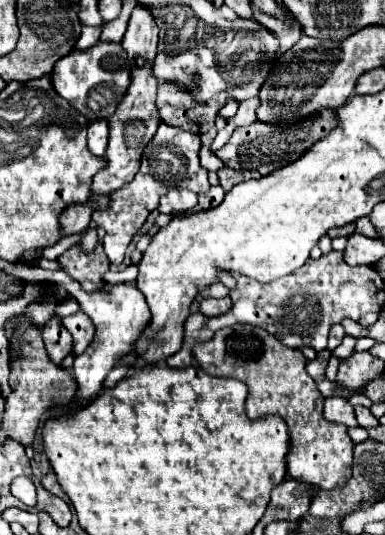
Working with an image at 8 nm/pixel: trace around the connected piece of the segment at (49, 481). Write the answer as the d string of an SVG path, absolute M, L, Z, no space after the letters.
M47 473L43 479L41 479L41 485L45 487L45 489L49 489L51 493L57 493L59 497L65 497L67 493L61 489L61 485L57 483L57 477L53 475L53 473Z

